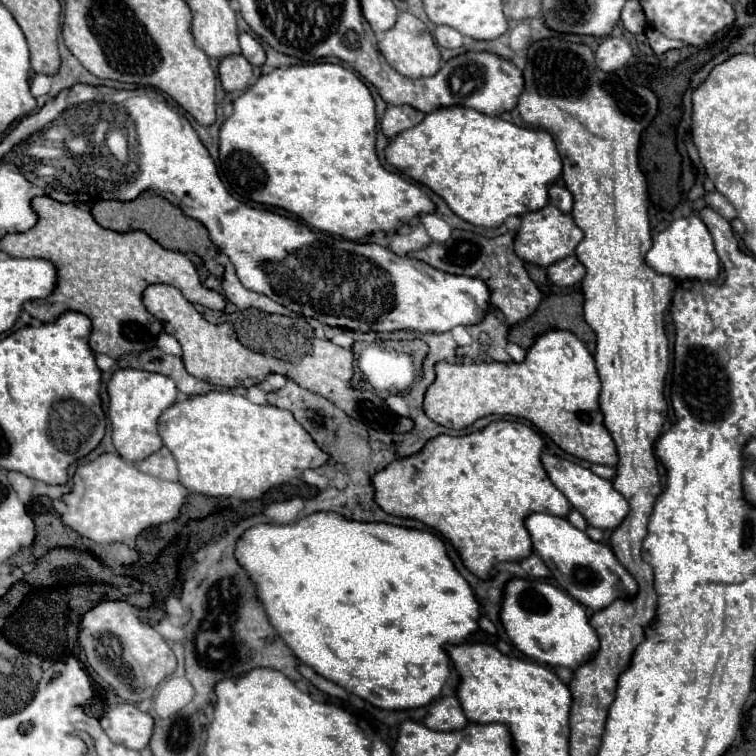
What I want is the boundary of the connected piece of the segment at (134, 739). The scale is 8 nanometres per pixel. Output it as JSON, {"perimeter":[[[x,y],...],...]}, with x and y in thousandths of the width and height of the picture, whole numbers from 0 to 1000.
{"perimeter":[[[163,929],[136,944],[134,963],[147,976],[147,981],[173,992],[187,992],[197,984],[202,950],[194,942],[187,942],[181,934]]]}

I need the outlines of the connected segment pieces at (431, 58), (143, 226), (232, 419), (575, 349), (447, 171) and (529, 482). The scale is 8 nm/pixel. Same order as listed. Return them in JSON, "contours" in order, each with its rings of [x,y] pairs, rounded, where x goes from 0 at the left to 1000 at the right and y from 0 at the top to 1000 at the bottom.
{"contours":[[[[528,16],[522,34],[515,37],[507,45],[507,50],[501,53],[501,66],[509,74],[509,79],[515,82],[515,87],[538,103],[570,101],[583,87],[583,74],[581,74],[581,66],[578,66],[573,50],[570,50],[567,37],[541,16]]],[[[189,254],[184,257],[179,265],[173,267],[152,267],[152,265],[134,265],[128,270],[123,270],[120,275],[123,288],[128,291],[131,299],[152,304],[152,307],[171,307],[171,304],[189,304],[194,307],[202,317],[208,317],[216,328],[224,331],[239,331],[239,333],[258,333],[266,339],[266,344],[271,347],[271,352],[276,354],[279,362],[284,362],[287,368],[295,365],[295,352],[290,352],[284,347],[287,339],[287,328],[284,323],[274,315],[274,304],[263,291],[247,288],[234,272],[229,272],[226,267],[221,267],[218,262],[208,259],[205,254]]],[[[304,516],[278,517],[234,529],[208,556],[210,577],[237,614],[237,638],[250,651],[274,656],[308,656],[316,661],[335,661],[348,656],[356,646],[372,643],[388,632],[396,632],[403,619],[422,619],[433,611],[433,601],[417,590],[406,569],[390,558],[388,548],[366,537],[336,533],[325,522]]],[[[724,437],[708,447],[692,479],[626,479],[626,481],[575,481],[575,503],[562,519],[560,542],[562,548],[589,563],[610,569],[626,561],[631,553],[647,548],[676,548],[684,553],[694,553],[708,561],[718,574],[724,574],[742,595],[758,601],[761,606],[779,608],[784,614],[816,614],[816,595],[808,574],[798,563],[798,548],[792,545],[792,516],[795,505],[787,489],[787,476],[774,460],[774,455],[753,437]]],[[[612,140],[578,143],[562,151],[552,167],[517,183],[515,193],[509,196],[509,209],[528,228],[536,228],[536,233],[562,243],[578,259],[583,259],[607,288],[644,302],[665,296],[671,286],[689,286],[694,280],[718,275],[726,267],[724,246],[742,233],[742,209],[731,183],[724,175],[689,169],[679,161],[668,161],[665,156],[644,153]]],[[[649,558],[634,571],[615,577],[581,574],[560,590],[557,598],[520,608],[507,622],[491,630],[496,646],[496,664],[520,683],[549,685],[567,698],[586,704],[597,722],[610,735],[618,754],[634,765],[647,765],[647,754],[655,743],[692,741],[702,733],[702,712],[692,688],[702,677],[724,677],[734,683],[750,683],[755,669],[753,661],[729,640],[724,624],[716,616],[716,577],[697,561],[689,558]]]]}

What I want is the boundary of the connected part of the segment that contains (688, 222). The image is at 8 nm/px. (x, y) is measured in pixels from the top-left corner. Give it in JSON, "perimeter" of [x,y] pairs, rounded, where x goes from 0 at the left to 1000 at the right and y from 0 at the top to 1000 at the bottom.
{"perimeter":[[[922,283],[890,291],[882,304],[866,310],[864,312],[864,328],[856,333],[853,344],[866,360],[882,362],[882,365],[890,365],[898,370],[943,373],[943,370],[948,370],[951,357],[954,357],[948,333],[943,328],[940,310]]]}

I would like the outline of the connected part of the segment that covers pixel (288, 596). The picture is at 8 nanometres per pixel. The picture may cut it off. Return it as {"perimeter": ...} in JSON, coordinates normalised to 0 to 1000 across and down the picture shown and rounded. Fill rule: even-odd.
{"perimeter":[[[414,677],[388,693],[340,693],[321,704],[311,722],[311,738],[316,749],[332,765],[337,783],[351,804],[351,812],[374,849],[388,860],[396,876],[411,881],[427,897],[448,905],[462,918],[470,918],[499,937],[509,939],[536,939],[536,937],[554,937],[570,931],[581,918],[594,897],[594,868],[586,860],[586,852],[610,852],[615,849],[623,836],[631,833],[634,820],[634,799],[626,788],[623,775],[615,765],[602,754],[599,743],[591,735],[589,720],[570,704],[520,696],[509,690],[472,690],[462,688],[446,677]]]}

